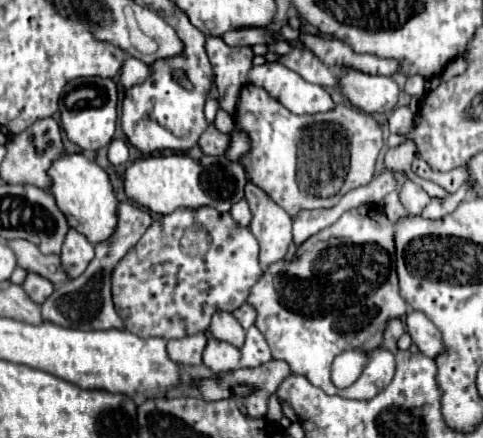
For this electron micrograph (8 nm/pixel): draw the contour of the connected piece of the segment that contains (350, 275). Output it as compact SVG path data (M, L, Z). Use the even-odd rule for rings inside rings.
M363 204L363 206L357 206L357 208L351 208L347 210L335 224L327 226L325 230L313 234L313 238L309 238L309 242L305 242L305 246L301 246L301 250L297 250L295 258L291 262L275 262L273 266L267 268L267 272L263 274L263 278L253 286L251 290L253 294L253 308L257 310L257 322L255 326L261 330L261 334L265 336L269 348L271 348L271 354L275 360L283 360L289 364L291 368L291 374L299 374L299 376L305 376L311 384L315 384L317 388L321 388L325 394L337 394L337 396L343 396L343 398L357 398L357 400L367 400L367 398L373 398L375 394L379 394L391 380L393 380L393 374L395 374L395 362L393 362L393 356L391 352L385 352L385 350L377 350L381 346L381 340L383 340L383 332L385 332L385 324L393 318L403 318L407 312L409 312L409 306L407 302L399 296L399 280L397 280L397 260L395 260L395 224L387 218L387 214L383 210L379 210L377 206L373 204ZM349 348L371 348L373 354L377 354L377 372L379 376L377 378L359 378L355 384L351 384L349 388L345 390L339 390L335 388L335 384L331 382L331 364L335 360L335 356L339 356L343 350L349 350Z

